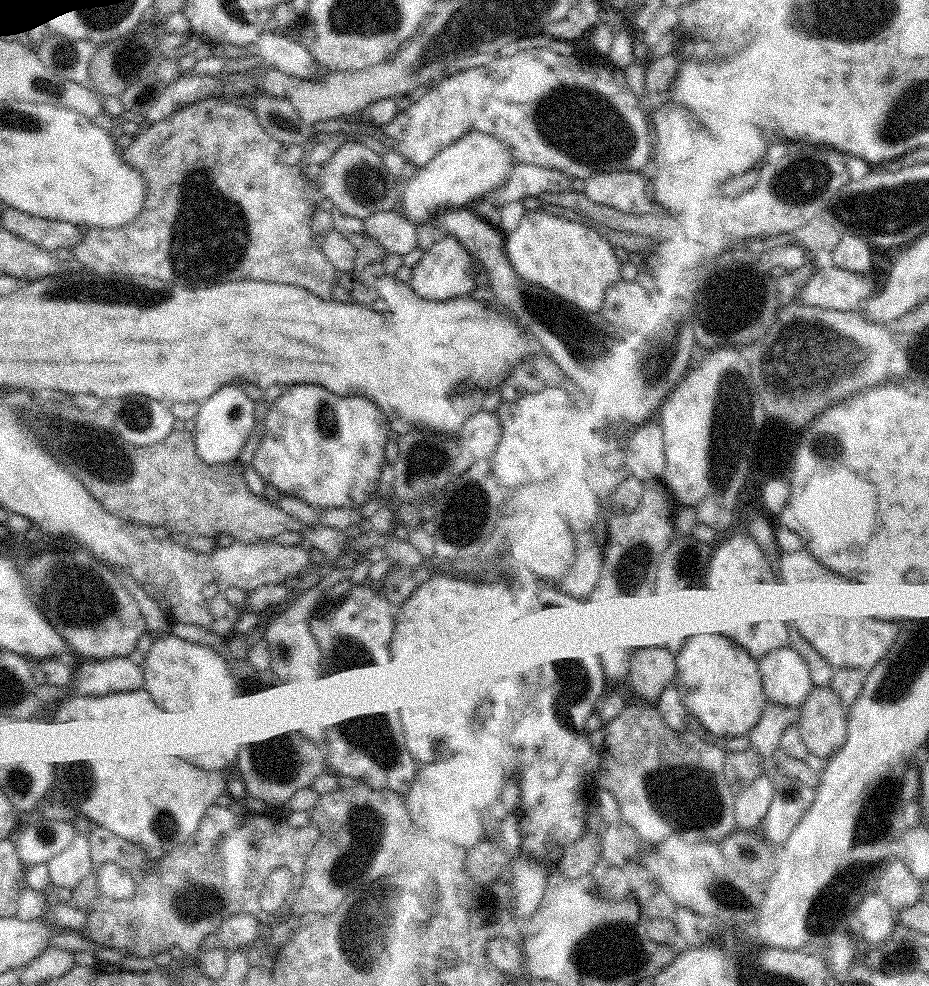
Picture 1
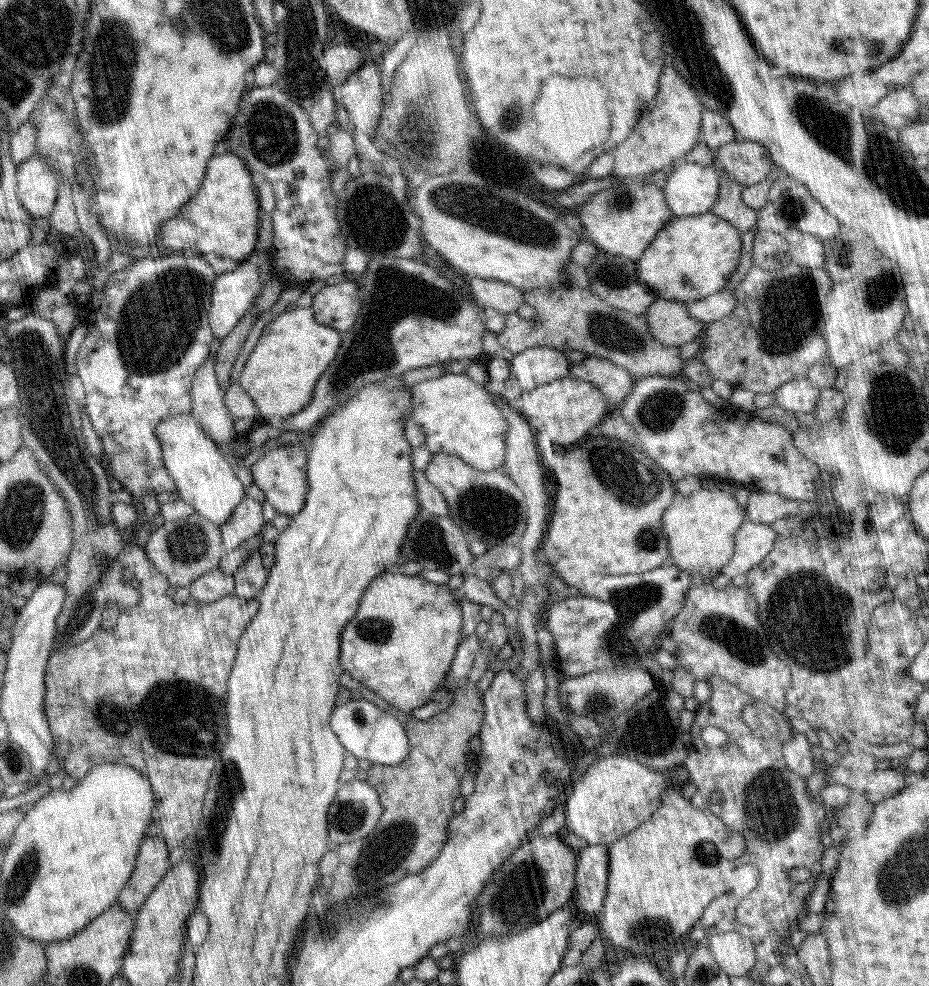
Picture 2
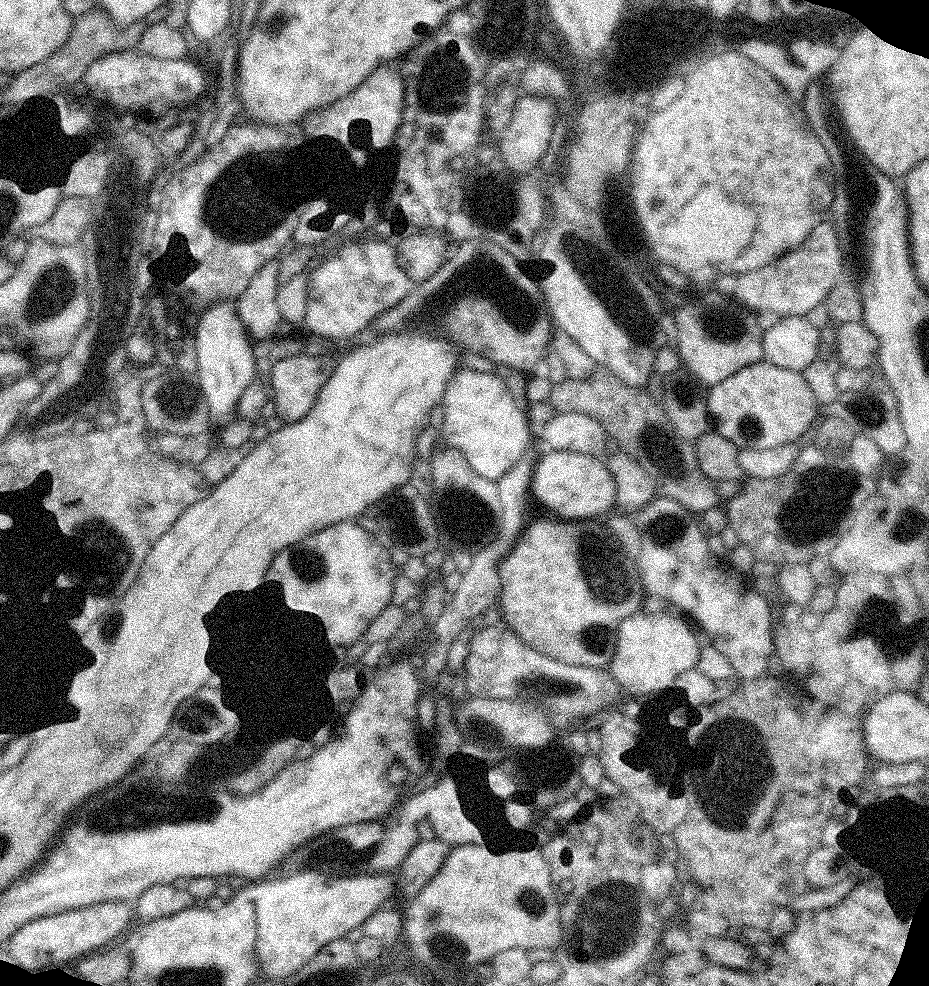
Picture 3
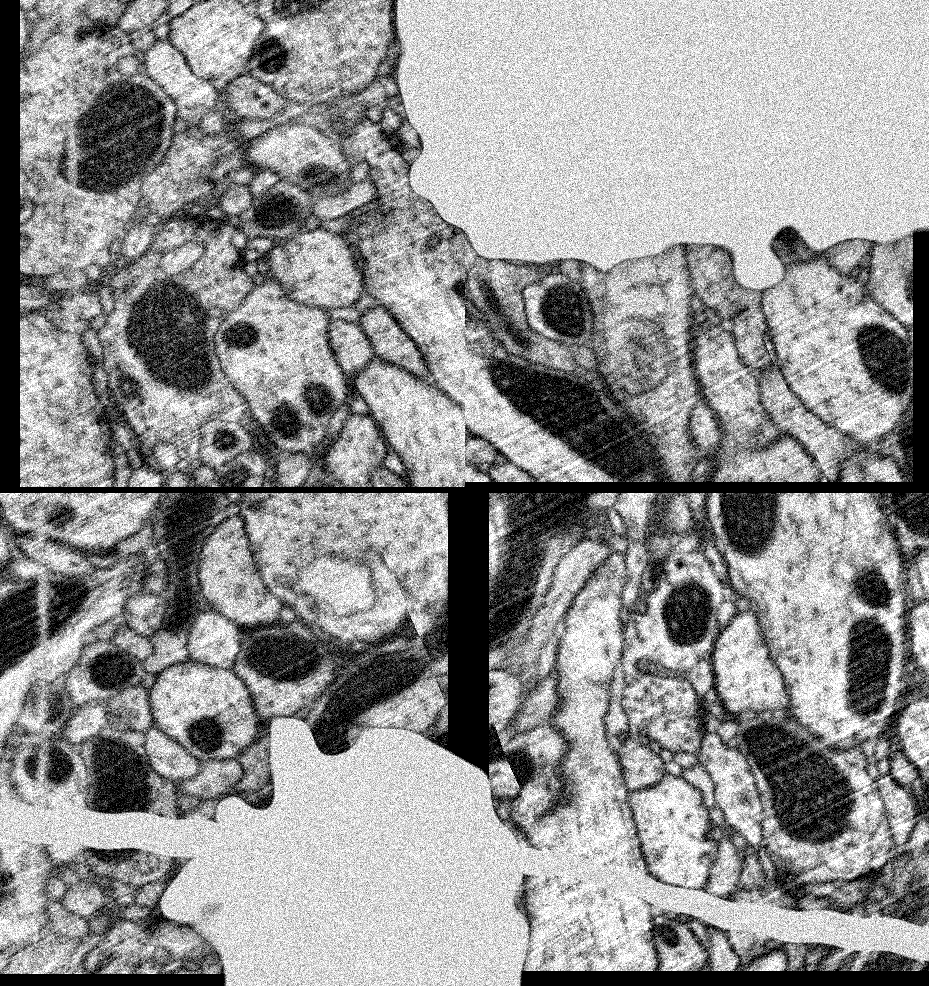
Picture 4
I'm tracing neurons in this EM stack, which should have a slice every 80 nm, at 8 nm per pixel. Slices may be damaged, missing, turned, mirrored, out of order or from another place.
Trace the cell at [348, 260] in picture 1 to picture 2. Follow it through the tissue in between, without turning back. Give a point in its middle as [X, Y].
[214, 585]

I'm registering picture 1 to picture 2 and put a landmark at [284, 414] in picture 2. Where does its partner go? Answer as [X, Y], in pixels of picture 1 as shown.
[511, 265]

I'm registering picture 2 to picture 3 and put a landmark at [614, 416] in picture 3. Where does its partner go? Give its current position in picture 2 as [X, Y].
[564, 331]

